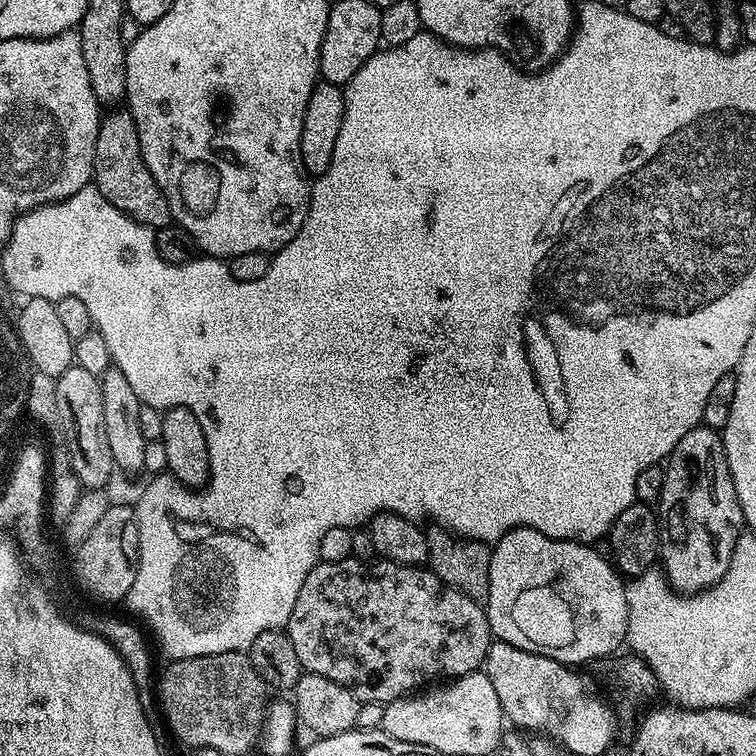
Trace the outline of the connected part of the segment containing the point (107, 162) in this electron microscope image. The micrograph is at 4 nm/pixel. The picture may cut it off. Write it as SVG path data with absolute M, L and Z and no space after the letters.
M112 110L103 117L98 130L98 142L94 154L94 187L101 192L122 214L134 218L147 228L159 230L173 223L172 211L146 162L142 158L142 146L138 142L138 126L132 113Z

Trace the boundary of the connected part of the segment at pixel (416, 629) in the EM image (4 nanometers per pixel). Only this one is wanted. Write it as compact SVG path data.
M349 558L342 562L330 562L329 564L320 562L317 563L314 570L310 570L306 582L302 582L302 590L298 590L294 610L290 610L286 631L290 642L294 642L294 650L298 654L298 662L304 672L313 672L322 678L330 678L334 682L338 682L338 686L346 686L346 690L353 692L357 700L365 705L377 704L377 706L389 704L399 696L409 695L413 690L419 689L429 682L436 682L441 678L470 675L483 665L488 648L494 642L492 627L488 624L487 611L477 601L466 598L466 594L456 592L450 586L446 586L427 567L411 568L405 564L395 564L389 560L367 564L355 558Z

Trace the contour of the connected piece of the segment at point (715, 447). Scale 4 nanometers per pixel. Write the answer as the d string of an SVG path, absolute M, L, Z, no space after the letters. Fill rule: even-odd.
M703 426L690 430L690 434L686 434L686 438L678 442L678 446L674 446L670 459L663 465L663 470L662 494L658 501L660 522L658 564L669 585L677 593L703 592L705 588L713 588L722 578L722 574L726 574L730 558L734 554L734 546L745 527L742 506L734 494L734 482L730 478L721 433L717 429Z

